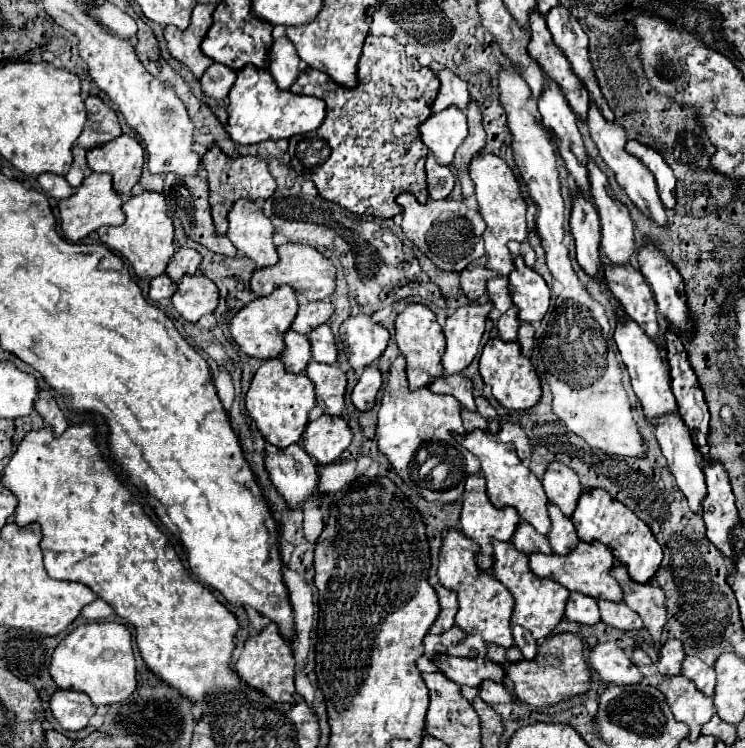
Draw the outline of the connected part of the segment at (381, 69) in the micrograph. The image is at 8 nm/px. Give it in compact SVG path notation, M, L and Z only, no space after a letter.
M368 36L364 42L360 62L362 62L362 66L360 66L360 74L358 74L358 84L354 88L344 88L340 84L334 84L334 80L330 80L324 72L316 70L316 68L304 68L298 76L298 80L292 84L290 92L318 96L326 102L326 118L314 134L320 140L324 140L332 150L330 158L326 162L314 166L314 168L306 168L306 162L300 162L300 164L296 164L296 170L304 178L308 178L316 184L322 198L326 198L334 204L340 204L342 208L346 208L354 214L392 218L402 212L402 208L396 204L398 194L408 192L408 194L416 196L416 200L420 204L424 204L428 198L426 172L424 172L428 148L424 148L424 144L420 140L418 124L430 116L430 104L436 98L440 82L430 68L420 66L416 62L416 58L408 58L404 54L404 46L398 44L394 38Z

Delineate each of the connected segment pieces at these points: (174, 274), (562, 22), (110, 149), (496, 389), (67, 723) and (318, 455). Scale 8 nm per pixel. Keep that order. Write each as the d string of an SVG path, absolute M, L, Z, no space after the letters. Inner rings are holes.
M180 248L168 262L166 266L166 274L178 282L184 274L196 274L198 272L198 264L200 264L202 256L192 250L192 248Z
M558 6L546 14L546 24L548 24L548 30L554 38L554 44L568 58L572 72L584 82L596 108L602 112L602 116L608 122L614 122L614 114L608 108L606 100L598 88L598 82L594 78L594 70L592 70L590 60L588 60L588 36L584 34L578 20L564 6Z
M126 134L88 152L90 170L112 174L112 186L120 196L130 196L132 186L138 182L142 174L142 164L144 164L142 146L132 136Z
M524 322L518 330L518 342L504 342L500 338L492 338L486 342L486 346L482 348L482 356L480 356L480 376L484 380L486 386L490 386L492 396L510 410L526 410L532 408L542 390L540 390L540 378L532 366L532 362L524 356L532 354L532 340L534 340L534 326ZM522 348L522 354L520 354Z
M58 690L50 702L52 716L64 730L82 730L96 714L96 706L84 692Z
M322 414L316 420L310 420L304 432L302 448L318 464L334 462L350 444L352 432L340 416Z

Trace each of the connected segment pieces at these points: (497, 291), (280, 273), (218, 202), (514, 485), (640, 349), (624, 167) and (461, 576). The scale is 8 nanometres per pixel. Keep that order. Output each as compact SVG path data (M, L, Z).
M494 276L488 280L486 284L486 294L492 302L492 312L490 312L490 320L498 320L510 306L510 292L508 292L508 276Z
M282 244L278 246L278 262L268 268L260 268L250 278L250 288L258 296L266 296L272 292L274 286L288 284L294 288L296 294L306 296L306 300L326 300L334 292L334 280L336 280L336 268L328 258L324 258L318 250L312 246L302 244Z
M212 144L208 152L202 156L204 170L208 172L208 186L210 186L210 208L212 208L212 220L216 226L218 234L226 234L228 230L228 208L238 200L238 198L252 198L252 200L266 200L268 196L274 194L276 190L276 180L268 172L268 164L258 158L258 156L242 156L242 158L230 158L222 154L222 150Z
M462 408L462 422L464 422L464 428L466 430L472 430L472 428L480 428L480 430L472 430L472 432L466 432L464 436L456 434L458 440L464 442L464 448L470 450L478 460L480 460L480 468L482 468L482 476L486 478L486 494L490 498L490 502L498 508L504 508L504 506L514 506L520 514L522 520L530 522L540 534L546 534L548 528L550 528L550 520L548 520L548 512L546 512L546 502L548 498L544 496L544 490L542 490L542 484L540 480L518 460L512 444L502 444L494 438L490 438L484 430L486 430L486 420L478 414L478 412L472 412L468 408Z
M626 320L624 324L618 322L618 330L614 334L614 340L618 344L618 350L622 354L622 362L628 368L628 374L632 378L632 388L642 404L644 410L644 418L648 422L658 422L662 416L676 412L676 398L672 394L672 386L670 386L670 374L666 370L666 366L662 364L662 354L660 348L646 336L646 332L642 332L642 328L634 322L634 320Z
M590 104L590 112L588 112L588 128L590 128L590 134L592 134L592 140L594 144L598 146L600 150L600 156L602 160L608 164L608 168L616 174L616 182L620 188L626 190L628 198L634 202L634 206L644 214L648 216L652 222L656 222L658 226L668 226L668 216L666 216L666 210L658 198L658 188L656 188L656 182L654 182L654 176L648 172L648 168L644 168L644 164L640 164L640 160L636 160L632 154L624 152L624 144L626 144L626 132L622 126L618 126L616 122L614 124L608 124L600 112L596 112L596 108L592 108Z
M442 530L442 546L440 546L440 564L436 576L440 584L458 594L458 614L456 626L460 626L466 634L480 634L484 642L494 642L498 646L510 648L514 644L510 632L512 618L512 594L488 572L480 572L476 566L478 544L474 544L460 530Z

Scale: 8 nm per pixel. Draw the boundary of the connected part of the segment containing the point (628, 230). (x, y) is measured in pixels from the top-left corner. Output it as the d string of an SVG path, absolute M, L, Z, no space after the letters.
M590 160L590 192L592 200L598 208L600 226L602 226L602 250L608 256L610 264L630 264L632 256L636 256L636 240L634 240L634 224L632 218L616 198L608 192L606 174Z

